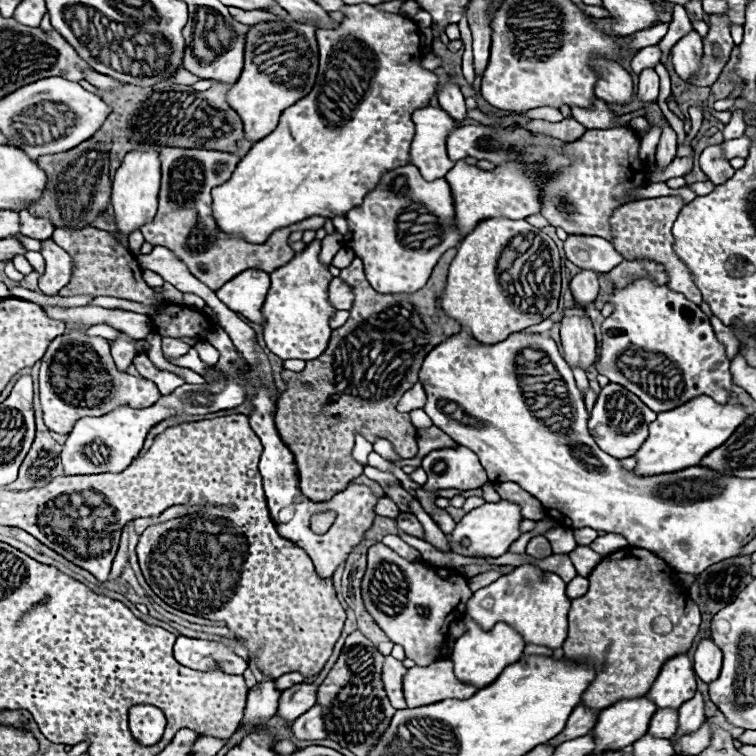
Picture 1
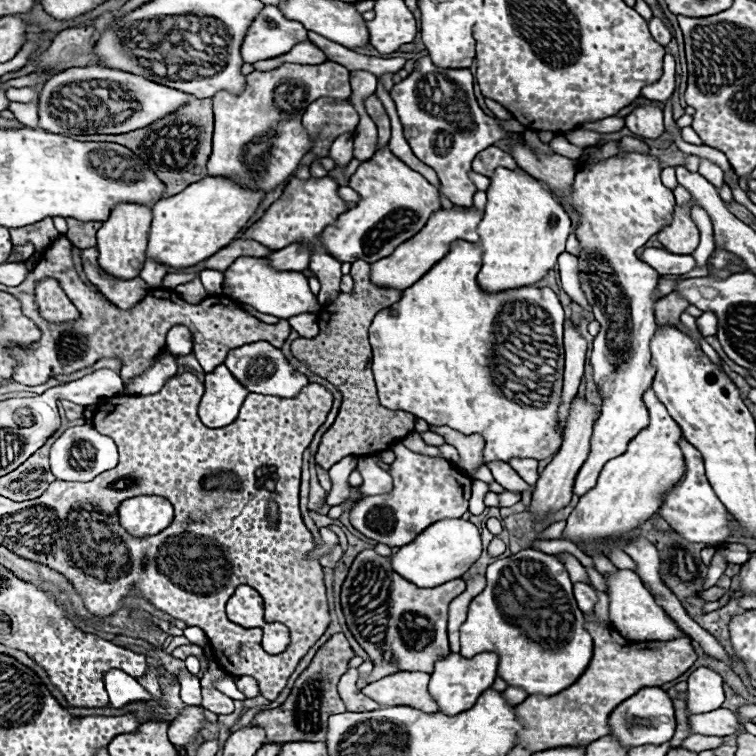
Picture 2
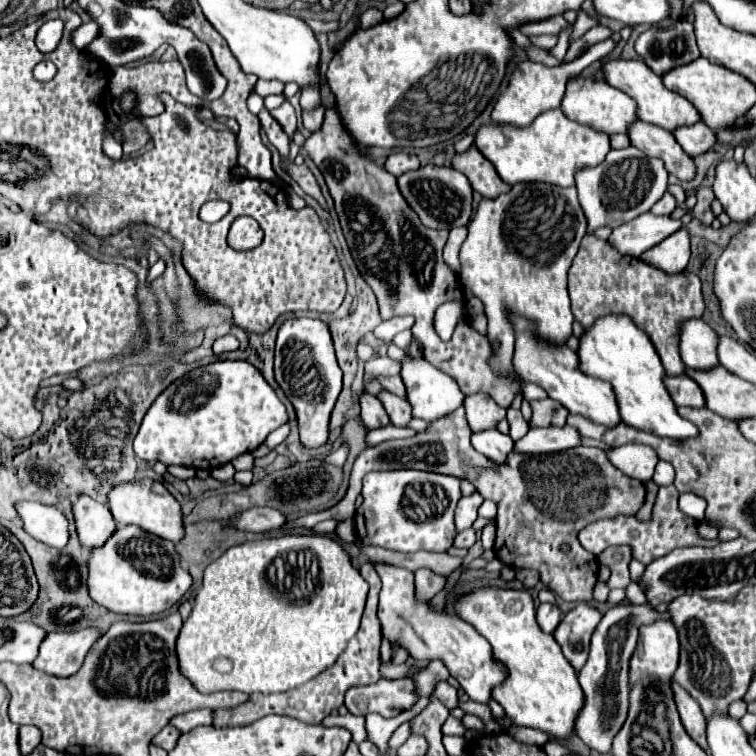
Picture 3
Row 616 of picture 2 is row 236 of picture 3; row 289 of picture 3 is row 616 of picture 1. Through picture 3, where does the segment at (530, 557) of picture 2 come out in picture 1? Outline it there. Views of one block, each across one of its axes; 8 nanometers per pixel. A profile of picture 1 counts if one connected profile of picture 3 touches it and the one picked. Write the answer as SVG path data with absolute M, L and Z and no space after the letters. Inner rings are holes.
M532 564L518 566L510 574L504 574L496 582L476 590L466 604L466 616L482 630L492 628L496 622L506 622L522 634L526 644L546 646L550 650L558 650L568 636L568 610L570 600L566 596L566 582L562 582L558 574Z

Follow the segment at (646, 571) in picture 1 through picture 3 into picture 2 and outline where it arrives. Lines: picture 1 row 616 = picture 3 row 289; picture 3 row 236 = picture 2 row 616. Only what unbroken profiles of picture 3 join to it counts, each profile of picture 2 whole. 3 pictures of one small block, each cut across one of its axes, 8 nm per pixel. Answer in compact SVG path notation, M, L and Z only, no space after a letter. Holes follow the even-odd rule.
M584 614L586 620L586 630L592 634L594 638L594 654L590 660L590 666L586 668L586 672L578 678L578 682L574 682L572 686L568 686L566 690L554 694L554 696L540 696L540 694L530 694L522 704L516 706L516 714L518 718L524 722L524 728L518 732L518 740L516 744L524 744L528 750L532 752L542 752L548 748L558 748L558 746L580 746L580 744L590 744L606 734L610 734L610 726L608 726L608 714L626 698L630 698L632 694L636 694L638 690L646 688L646 686L662 686L666 682L676 680L680 674L684 674L698 658L696 650L692 648L692 640L688 636L682 638L674 638L668 642L630 642L626 638L622 638L618 634L618 630L612 624L606 622L598 622L596 614Z

